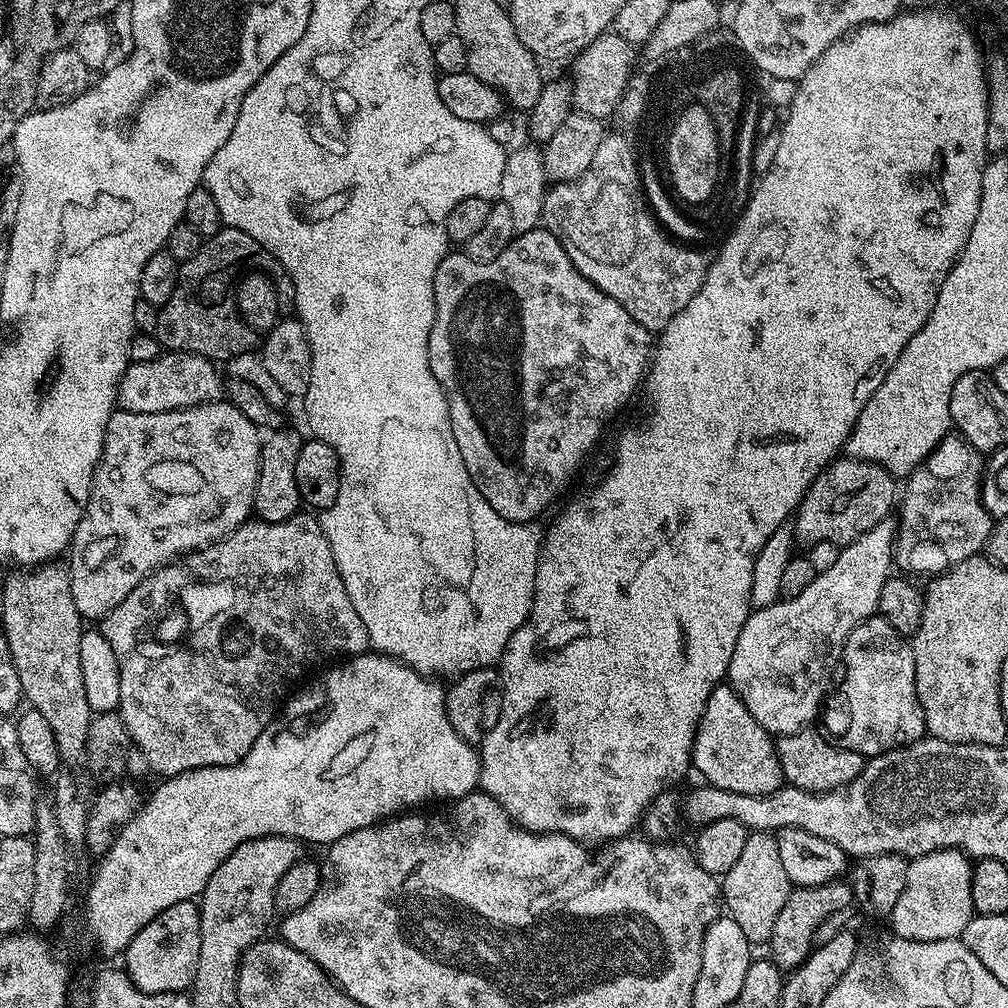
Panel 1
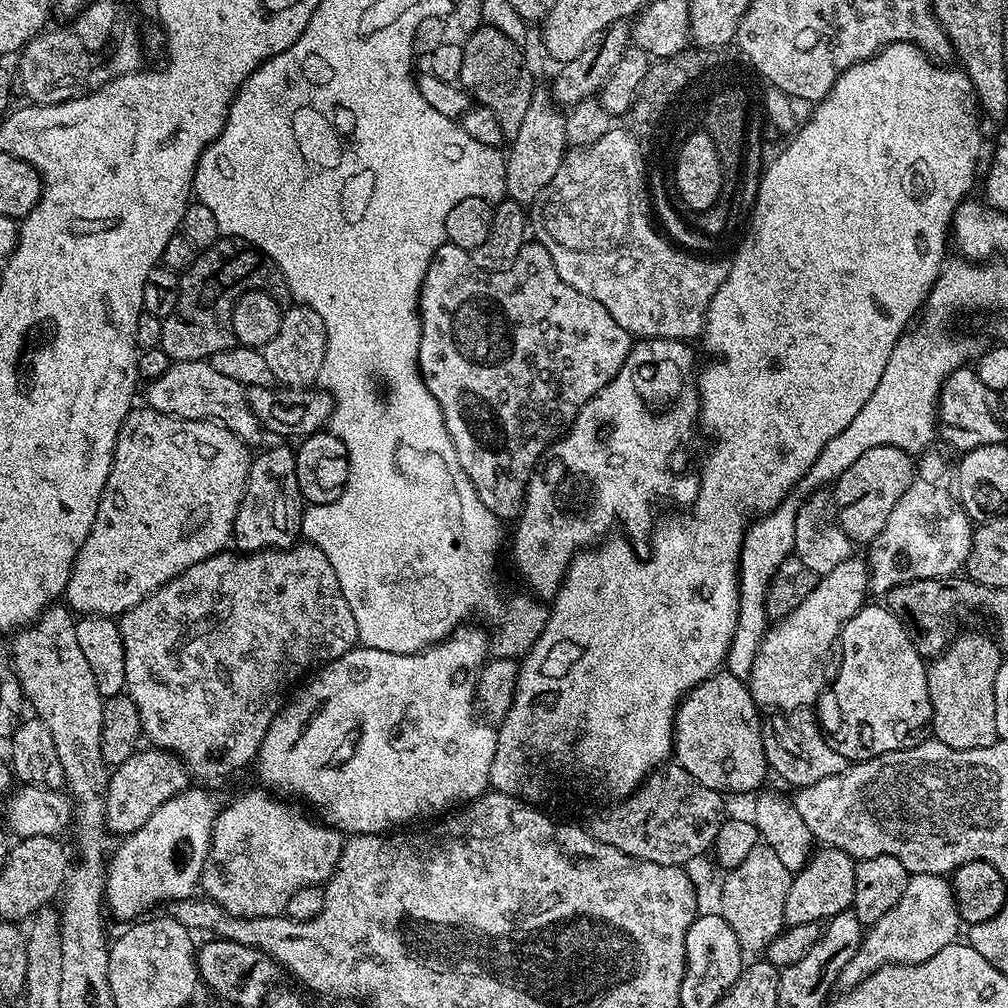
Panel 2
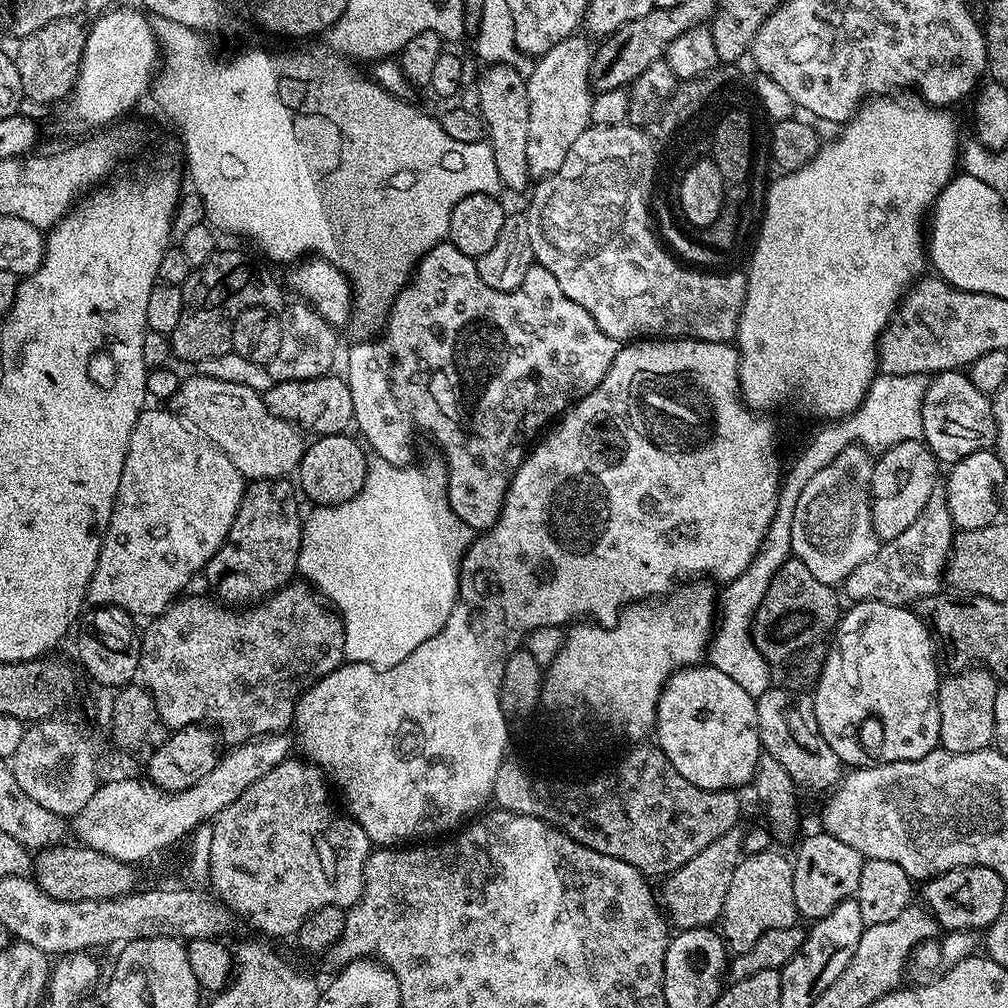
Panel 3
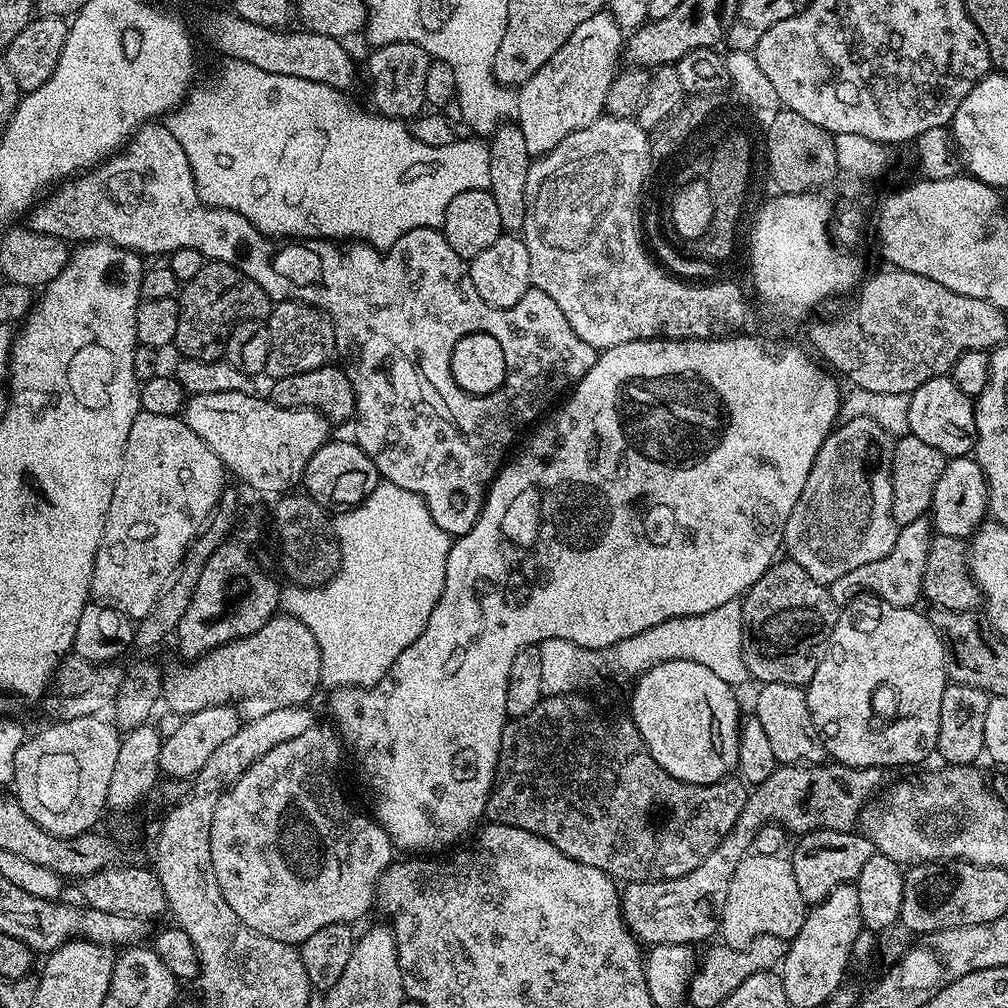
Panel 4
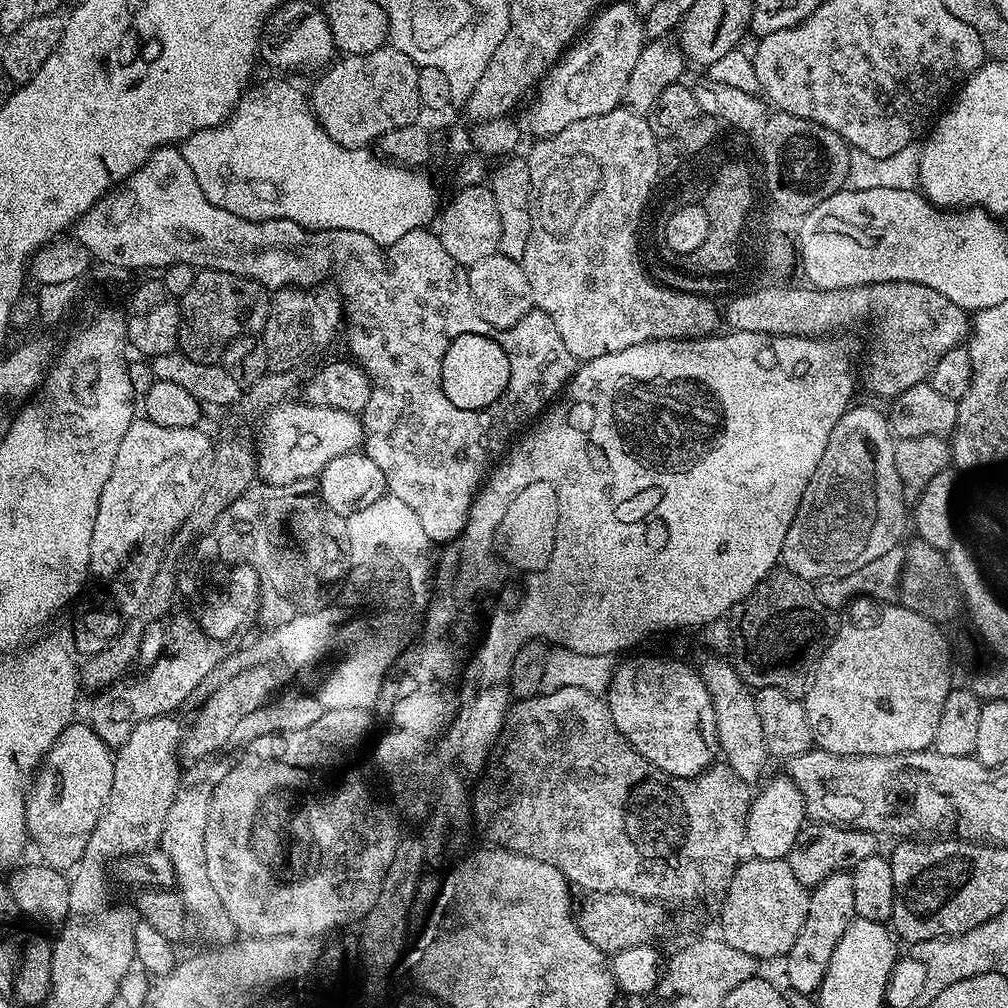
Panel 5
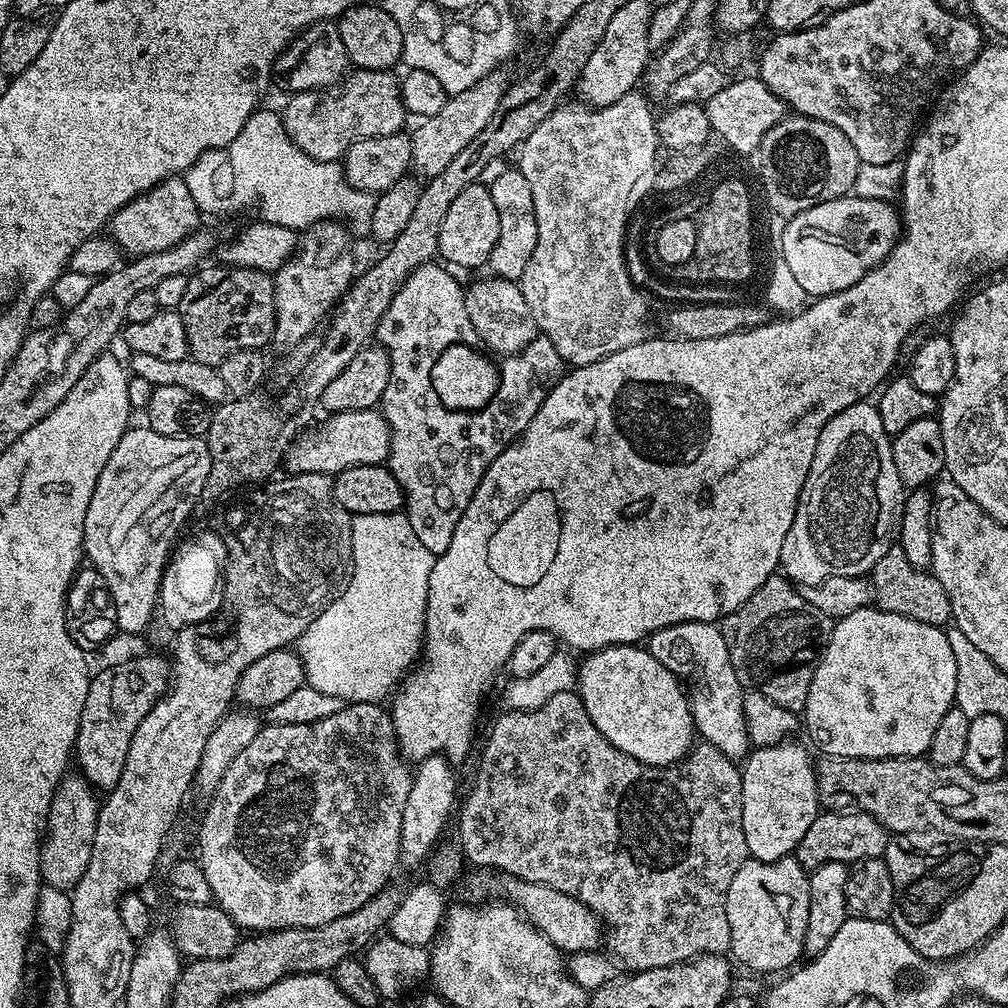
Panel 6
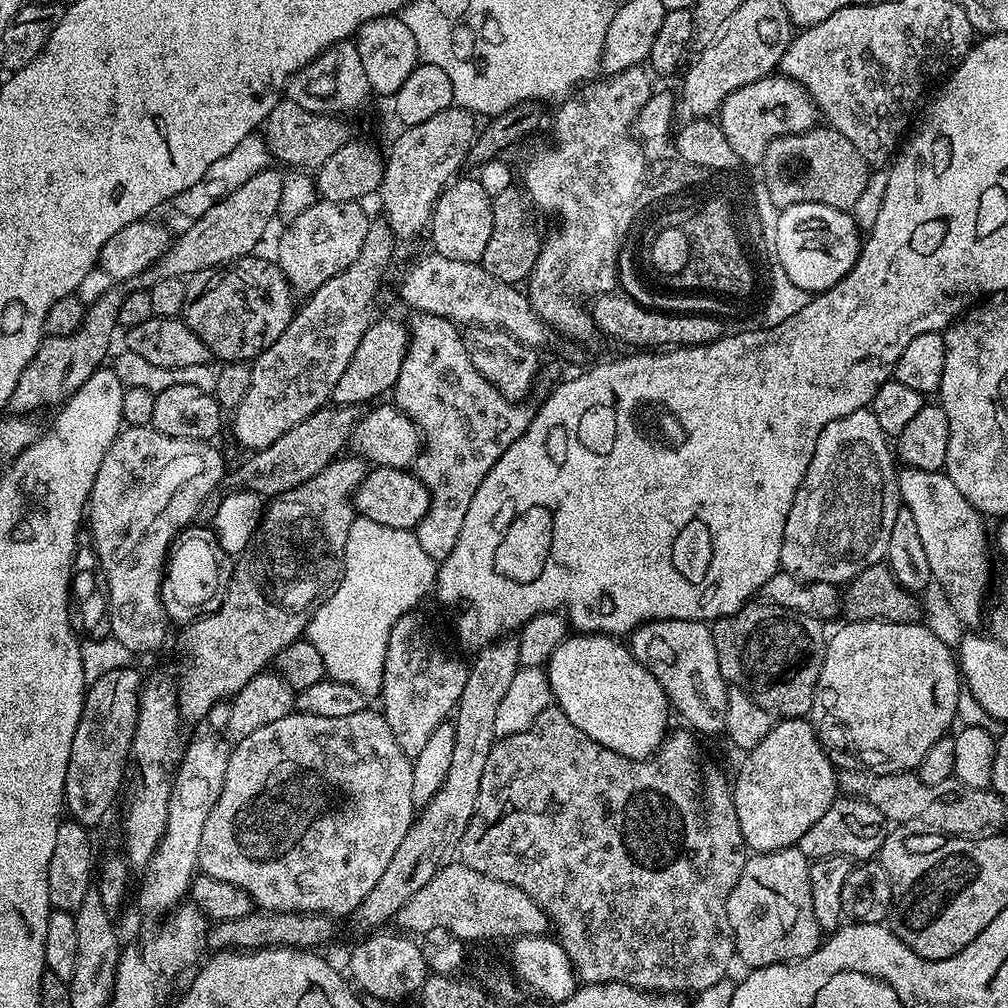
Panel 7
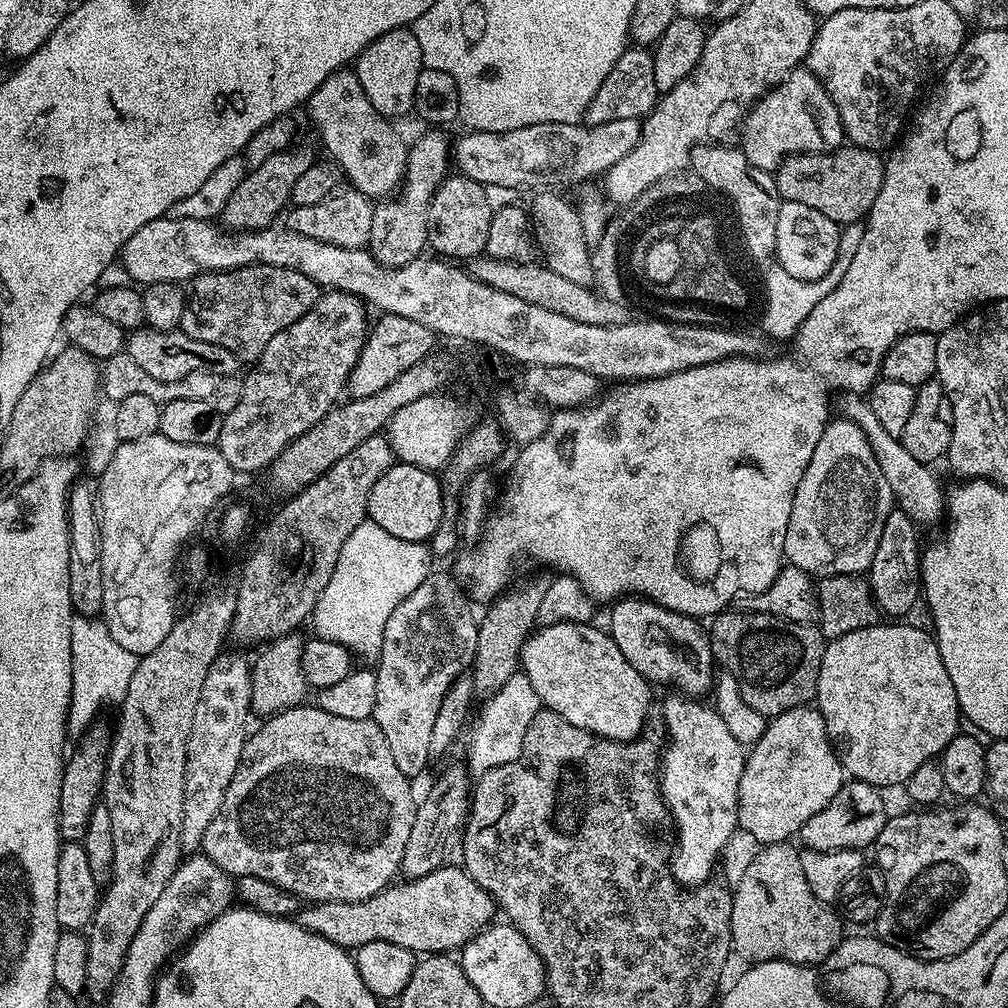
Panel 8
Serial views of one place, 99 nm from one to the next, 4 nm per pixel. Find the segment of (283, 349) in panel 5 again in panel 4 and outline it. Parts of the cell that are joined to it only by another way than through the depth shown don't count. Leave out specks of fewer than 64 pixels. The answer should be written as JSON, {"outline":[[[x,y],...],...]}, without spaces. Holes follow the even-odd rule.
{"outline":[[[282,300],[271,305],[272,313],[266,316],[270,334],[270,354],[264,372],[269,377],[286,374],[306,374],[306,370],[321,368],[333,359],[336,339],[328,317],[323,312],[297,300]]]}

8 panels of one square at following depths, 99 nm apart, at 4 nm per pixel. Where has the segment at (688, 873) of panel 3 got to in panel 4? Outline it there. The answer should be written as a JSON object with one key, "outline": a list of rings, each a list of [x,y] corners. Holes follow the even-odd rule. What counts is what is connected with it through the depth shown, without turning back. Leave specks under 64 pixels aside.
{"outline":[[[835,762],[777,766],[766,782],[755,785],[748,792],[742,814],[738,814],[738,822],[734,822],[730,834],[726,834],[720,845],[697,868],[690,870],[690,874],[669,880],[637,880],[623,885],[620,911],[624,914],[628,931],[644,946],[696,946],[699,940],[715,937],[720,927],[720,915],[726,906],[726,894],[730,894],[730,878],[734,878],[738,862],[749,855],[754,834],[758,834],[762,826],[778,824],[795,834],[818,830],[851,832],[857,827],[864,805],[881,787],[879,784],[884,776],[879,768],[851,768]]]}

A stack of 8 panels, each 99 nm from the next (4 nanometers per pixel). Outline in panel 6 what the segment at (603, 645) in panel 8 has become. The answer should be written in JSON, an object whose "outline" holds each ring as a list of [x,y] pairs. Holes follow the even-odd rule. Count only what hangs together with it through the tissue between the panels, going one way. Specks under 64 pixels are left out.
{"outline":[[[619,644],[587,653],[578,664],[578,695],[586,706],[586,714],[590,714],[590,722],[602,730],[615,748],[630,754],[630,758],[638,758],[638,762],[655,768],[667,768],[683,760],[694,747],[694,725],[688,693],[676,675],[648,653],[647,647]]]}

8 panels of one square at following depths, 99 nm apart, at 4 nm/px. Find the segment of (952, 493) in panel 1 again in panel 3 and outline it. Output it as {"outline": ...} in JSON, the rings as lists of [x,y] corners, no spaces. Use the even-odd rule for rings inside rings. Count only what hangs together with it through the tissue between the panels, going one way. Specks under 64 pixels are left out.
{"outline":[[[937,490],[932,493],[930,502],[926,502],[922,514],[918,514],[918,518],[914,518],[914,522],[910,522],[910,526],[906,526],[898,538],[883,541],[880,549],[866,558],[862,566],[854,566],[843,582],[843,595],[848,595],[852,602],[873,600],[901,606],[912,606],[917,600],[934,595],[942,588],[944,566],[952,547],[953,535],[950,506],[943,491]]]}

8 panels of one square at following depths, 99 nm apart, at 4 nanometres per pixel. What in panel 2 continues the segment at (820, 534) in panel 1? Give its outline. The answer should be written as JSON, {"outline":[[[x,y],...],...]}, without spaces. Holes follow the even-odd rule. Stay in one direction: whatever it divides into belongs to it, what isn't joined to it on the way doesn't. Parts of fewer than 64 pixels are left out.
{"outline":[[[874,446],[874,450],[866,450],[866,454],[862,454],[862,458],[858,458],[858,462],[843,472],[834,484],[834,504],[844,533],[853,542],[871,542],[882,526],[886,526],[890,512],[910,486],[913,475],[914,460],[909,453],[894,446]]]}

